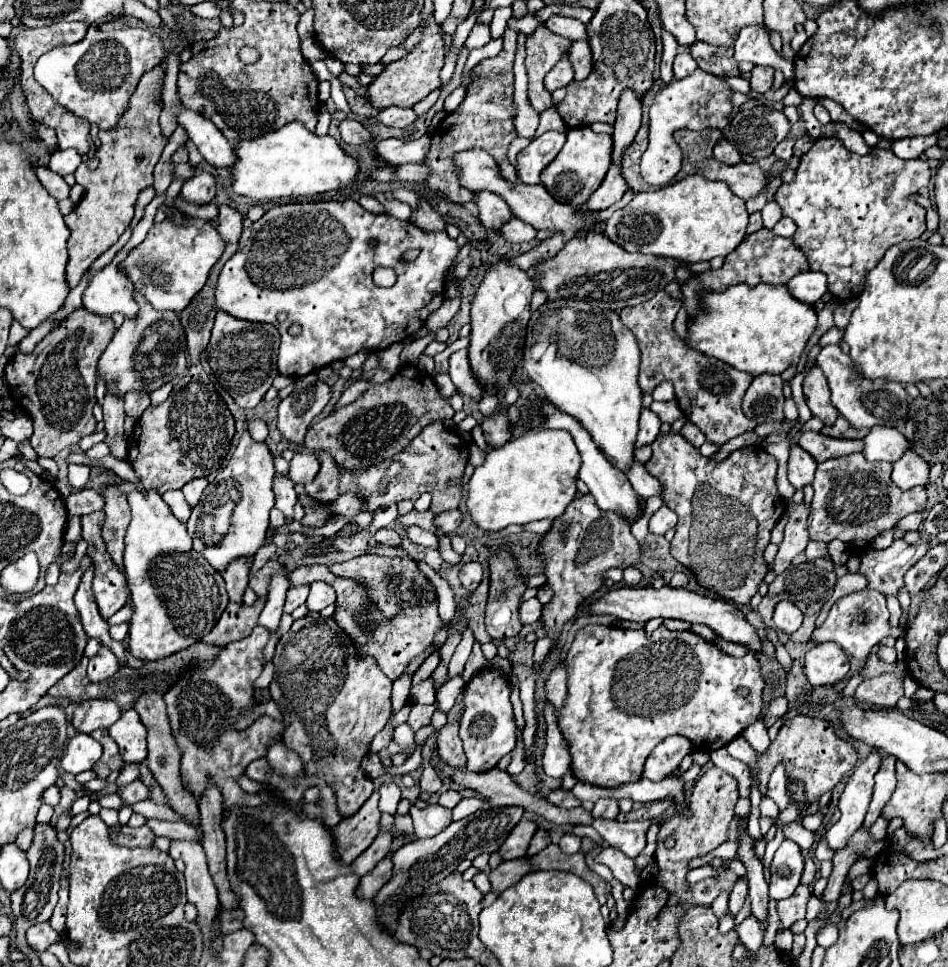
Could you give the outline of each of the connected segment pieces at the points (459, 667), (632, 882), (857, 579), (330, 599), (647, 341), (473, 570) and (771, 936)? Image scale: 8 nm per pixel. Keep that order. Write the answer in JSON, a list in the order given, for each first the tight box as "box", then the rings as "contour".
[{"box":[448,628,474,680],"contour":[[[468,628],[468,630],[464,632],[462,642],[458,644],[458,648],[456,648],[450,664],[448,664],[448,680],[454,678],[454,676],[458,676],[458,674],[462,674],[464,664],[466,664],[470,652],[472,652],[472,644],[474,644],[474,636],[472,636],[472,630]]]},{"box":[594,846,642,892],"contour":[[[608,846],[608,848],[602,848],[602,852],[594,858],[596,862],[608,866],[612,870],[612,874],[624,884],[624,886],[630,886],[634,892],[640,892],[640,886],[642,886],[642,878],[634,872],[634,860],[628,858],[624,852]]]},{"box":[816,572,868,626],"contour":[[[858,572],[856,574],[844,574],[842,578],[838,578],[838,582],[836,582],[836,588],[834,588],[834,594],[832,594],[832,598],[822,606],[822,610],[820,610],[820,616],[818,616],[818,620],[816,620],[816,624],[818,626],[822,626],[822,620],[826,620],[826,616],[828,616],[828,610],[832,608],[832,604],[836,602],[836,600],[840,600],[842,596],[846,596],[846,594],[850,594],[850,592],[858,592],[858,590],[864,590],[868,586],[868,582],[866,582],[866,578],[864,576],[860,576]]]},{"box":[306,582,336,612],"contour":[[[314,582],[310,586],[310,596],[306,600],[306,606],[314,612],[320,612],[324,610],[326,606],[334,604],[336,602],[336,592],[334,588],[330,588],[326,582]]]},{"box":[620,290,756,444],"contour":[[[658,290],[652,300],[622,310],[620,320],[636,336],[638,348],[642,352],[638,384],[642,392],[652,394],[660,382],[670,380],[674,384],[674,394],[686,420],[696,424],[704,432],[708,442],[726,444],[730,438],[756,428],[756,422],[746,418],[742,412],[742,398],[752,382],[752,376],[734,370],[732,366],[716,358],[690,350],[672,326],[680,306],[680,300],[674,300],[664,290]]]},{"box":[460,562,482,594],"contour":[[[468,562],[462,566],[460,582],[468,590],[468,594],[472,594],[478,588],[480,580],[482,580],[482,566],[478,562]]]},{"box":[763,898,780,946],"contour":[[[769,898],[768,904],[768,925],[763,938],[763,944],[770,946],[774,943],[776,933],[780,926],[780,917],[776,910],[777,901]]]}]

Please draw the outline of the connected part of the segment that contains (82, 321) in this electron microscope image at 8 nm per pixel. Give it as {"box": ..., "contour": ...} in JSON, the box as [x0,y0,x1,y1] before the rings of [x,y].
{"box":[6,308,116,458],"contour":[[[86,308],[74,310],[60,326],[52,328],[48,336],[44,336],[32,352],[18,352],[6,366],[6,382],[16,406],[24,408],[34,420],[34,434],[30,438],[32,448],[42,458],[54,458],[60,450],[78,444],[84,436],[96,432],[96,420],[92,416],[92,408],[96,404],[96,364],[106,346],[110,344],[116,332],[114,322],[108,316],[98,316],[88,312]]]}

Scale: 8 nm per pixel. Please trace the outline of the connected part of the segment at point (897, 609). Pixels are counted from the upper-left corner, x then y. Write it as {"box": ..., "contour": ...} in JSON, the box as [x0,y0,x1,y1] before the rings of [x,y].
{"box":[886,596,902,627],"contour":[[[886,596],[887,607],[890,612],[889,624],[892,627],[899,625],[902,609],[896,596]]]}

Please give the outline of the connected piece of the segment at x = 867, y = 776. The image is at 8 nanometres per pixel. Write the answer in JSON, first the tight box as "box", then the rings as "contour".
{"box":[826,752,880,850],"contour":[[[872,752],[864,762],[860,762],[854,768],[838,802],[842,816],[826,832],[826,840],[832,850],[842,850],[848,838],[862,826],[864,816],[868,812],[868,804],[872,800],[872,792],[874,792],[874,774],[878,770],[880,770],[878,752]]]}

